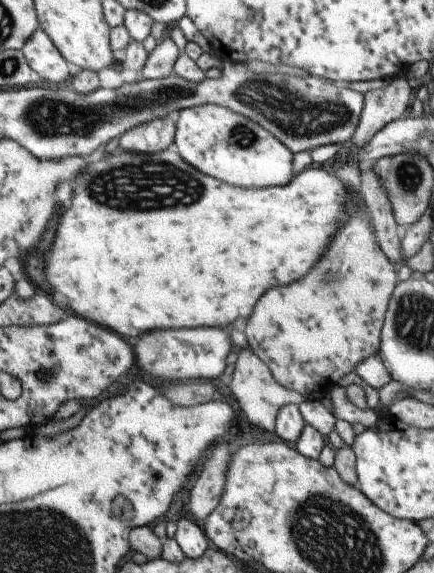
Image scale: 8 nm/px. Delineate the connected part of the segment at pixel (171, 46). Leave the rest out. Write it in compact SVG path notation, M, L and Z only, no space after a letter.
M166 38L158 44L149 56L149 61L141 71L146 79L161 79L175 73L175 64L180 56L180 48L172 38Z

